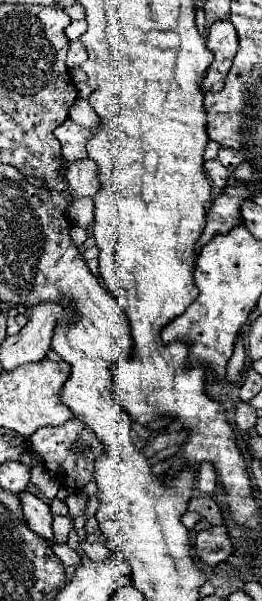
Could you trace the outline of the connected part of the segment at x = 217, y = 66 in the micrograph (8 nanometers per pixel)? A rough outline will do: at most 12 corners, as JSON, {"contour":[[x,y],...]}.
{"contour":[[230,21],[214,23],[206,47],[214,59],[200,83],[218,93],[238,51]]}

